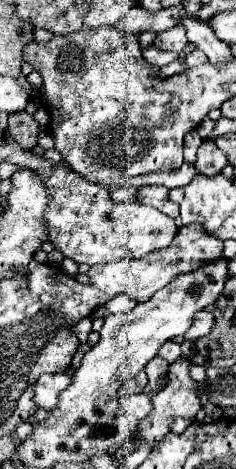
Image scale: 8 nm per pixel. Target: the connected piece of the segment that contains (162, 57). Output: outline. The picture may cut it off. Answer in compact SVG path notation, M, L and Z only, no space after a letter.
M149 46L143 51L143 57L153 66L165 66L176 61L179 55L172 51L159 50L154 46Z

